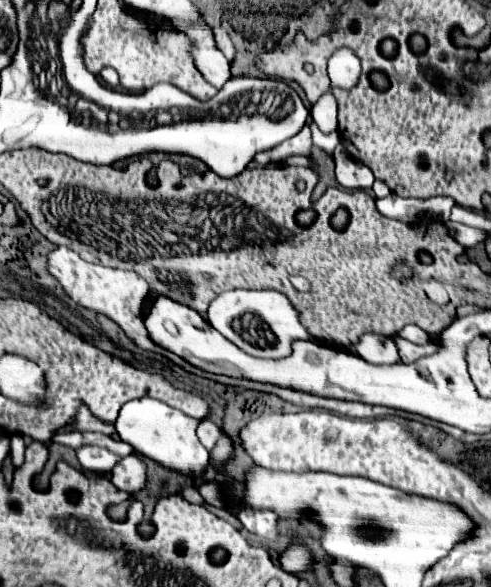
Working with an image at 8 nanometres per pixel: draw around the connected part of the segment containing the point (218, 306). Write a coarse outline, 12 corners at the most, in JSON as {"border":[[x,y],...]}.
{"border":[[233,289],[209,323],[249,355],[281,359],[309,339],[275,289]]}

